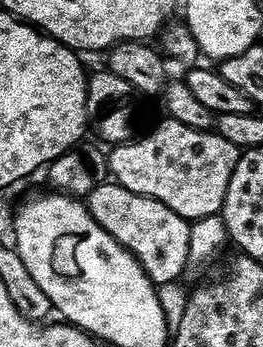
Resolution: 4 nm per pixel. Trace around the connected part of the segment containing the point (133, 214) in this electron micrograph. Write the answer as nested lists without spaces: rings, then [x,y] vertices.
[[[107,182],[96,186],[84,198],[86,209],[124,246],[145,270],[147,278],[155,284],[167,284],[181,277],[181,272],[191,263],[189,258],[189,234],[191,221],[180,218],[176,210],[164,206],[164,202],[156,202],[156,198],[148,198],[144,194],[132,194],[132,190],[124,190],[124,186]]]

